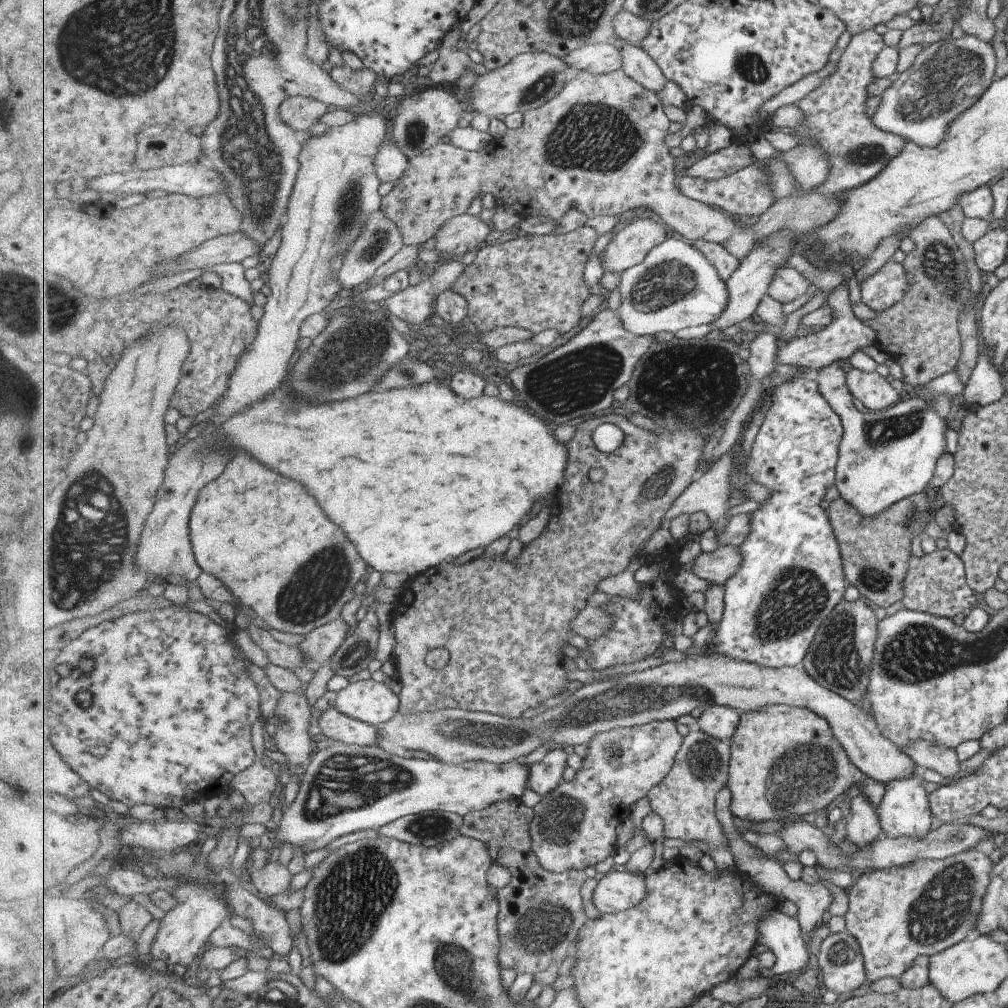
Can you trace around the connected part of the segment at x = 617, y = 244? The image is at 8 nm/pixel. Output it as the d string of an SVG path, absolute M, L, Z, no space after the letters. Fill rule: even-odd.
M652 218L640 219L622 229L601 254L605 272L622 272L642 264L650 252L664 244L673 231Z

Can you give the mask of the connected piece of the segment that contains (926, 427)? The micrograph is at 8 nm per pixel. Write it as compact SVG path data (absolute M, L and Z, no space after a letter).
M838 362L819 368L816 381L821 394L844 420L844 440L840 444L836 485L841 498L864 518L875 519L888 510L889 506L891 507L912 495L922 493L934 474L936 460L945 452L944 429L949 427L946 424L946 417L942 416L941 412L928 400L919 398L910 400L904 398L881 411L859 412L852 403L845 372Z

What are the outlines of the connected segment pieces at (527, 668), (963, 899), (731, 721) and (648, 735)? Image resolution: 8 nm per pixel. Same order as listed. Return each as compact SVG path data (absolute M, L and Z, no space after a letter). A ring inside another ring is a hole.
M610 414L601 417L594 417L589 421L584 421L577 425L575 437L569 444L569 472L568 481L566 485L562 485L558 490L559 494L556 498L555 504L552 505L552 515L546 529L535 538L534 541L522 548L522 552L517 559L512 562L506 561L505 553L499 557L483 557L483 555L464 563L463 565L456 566L452 563L452 559L442 563L439 567L428 569L425 573L419 574L417 577L410 577L403 587L399 599L394 602L392 611L392 623L395 630L395 645L392 654L392 659L397 664L399 674L398 678L402 682L403 689L401 690L401 710L400 714L403 716L414 716L422 713L432 711L440 711L442 708L472 709L482 713L499 714L502 717L515 718L522 720L522 716L530 710L540 708L544 702L552 700L554 696L562 694L563 690L567 687L570 680L568 670L562 666L562 662L566 660L564 655L564 646L568 646L570 638L577 634L573 629L573 622L579 617L581 610L590 607L588 602L590 598L596 594L600 584L620 571L626 570L636 558L647 558L647 555L640 555L640 552L646 548L648 540L656 534L658 528L664 527L667 514L672 510L672 506L688 486L692 486L692 482L698 477L698 470L700 470L700 458L704 454L704 450L708 450L708 444L697 432L697 427L694 429L679 428L677 424L677 431L670 433L669 431L647 431L640 428L634 421L623 414ZM604 422L618 424L622 426L622 430L626 432L625 446L614 454L607 454L598 450L594 444L594 432L598 426L602 426ZM602 466L606 470L606 476L601 483L594 484L590 480L590 470ZM436 648L446 648L451 654L450 662L441 669L434 669L426 665L426 656L430 654L430 650Z
M981 848L980 853L971 849L940 860L914 860L900 867L871 870L861 876L850 890L848 911L843 917L846 931L858 941L868 982L884 976L899 978L917 956L932 957L974 934L975 922L981 915L981 900L993 872L989 848Z
M709 706L699 719L700 730L723 741L732 742L741 725L741 715L732 707Z
M658 721L639 727L622 727L602 733L588 744L587 757L583 767L576 772L575 779L562 781L557 789L543 797L534 808L536 816L531 824L533 849L543 867L555 873L578 869L579 871L613 856L618 848L618 827L632 816L632 806L648 801L648 796L659 784L662 784L674 766L685 736L680 734L678 722Z

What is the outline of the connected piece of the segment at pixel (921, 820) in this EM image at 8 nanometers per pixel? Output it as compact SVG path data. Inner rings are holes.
M924 766L907 779L901 781L890 781L885 784L886 791L880 804L880 813L878 813L879 825L882 834L896 839L898 837L910 837L921 839L928 834L932 828L932 811L928 802L929 793L922 786L921 773Z

